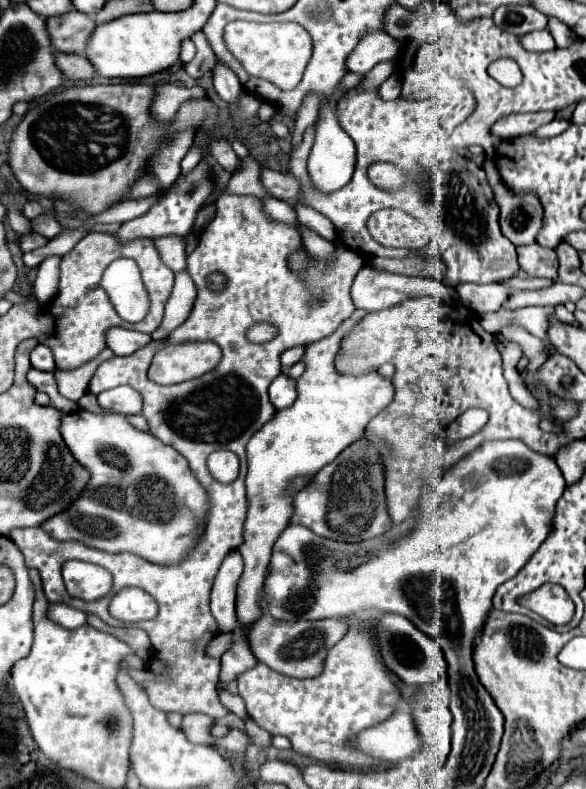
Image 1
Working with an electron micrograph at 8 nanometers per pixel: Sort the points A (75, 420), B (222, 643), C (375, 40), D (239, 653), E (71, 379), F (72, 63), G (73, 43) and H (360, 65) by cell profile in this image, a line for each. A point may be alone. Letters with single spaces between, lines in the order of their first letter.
A
B
C H
D
E
F
G

